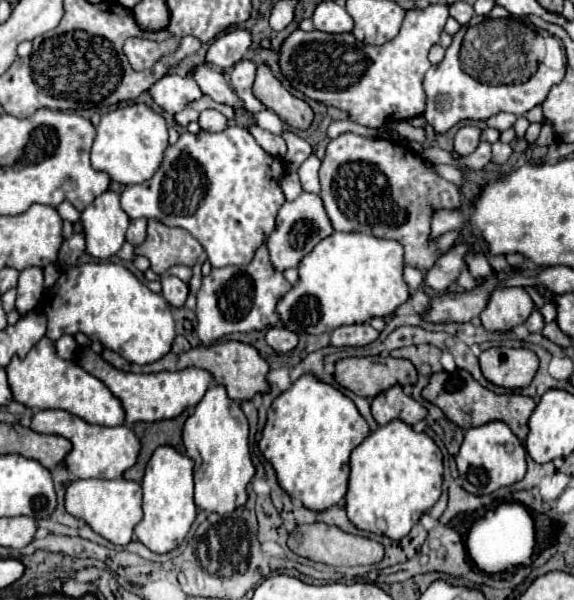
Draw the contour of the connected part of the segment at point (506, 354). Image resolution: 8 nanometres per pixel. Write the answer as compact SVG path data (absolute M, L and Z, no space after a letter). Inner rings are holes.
M490 348L480 354L480 366L486 380L516 390L530 386L538 370L538 356L528 348Z

